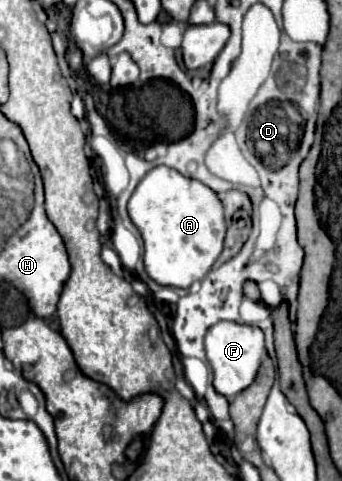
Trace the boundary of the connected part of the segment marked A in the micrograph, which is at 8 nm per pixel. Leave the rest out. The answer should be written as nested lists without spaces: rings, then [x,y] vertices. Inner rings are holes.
[[[158,165],[152,171],[148,171],[128,201],[128,215],[144,239],[146,273],[158,285],[188,289],[194,281],[204,279],[204,275],[210,271],[210,267],[222,253],[226,221],[224,221],[224,209],[222,209],[220,199],[216,197],[216,193],[210,187],[206,187],[204,183],[200,183],[196,179],[184,177],[176,169]]]

